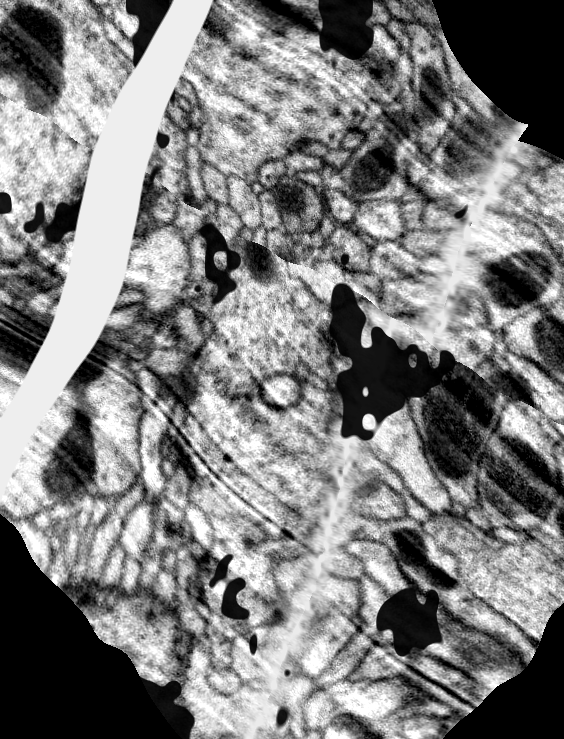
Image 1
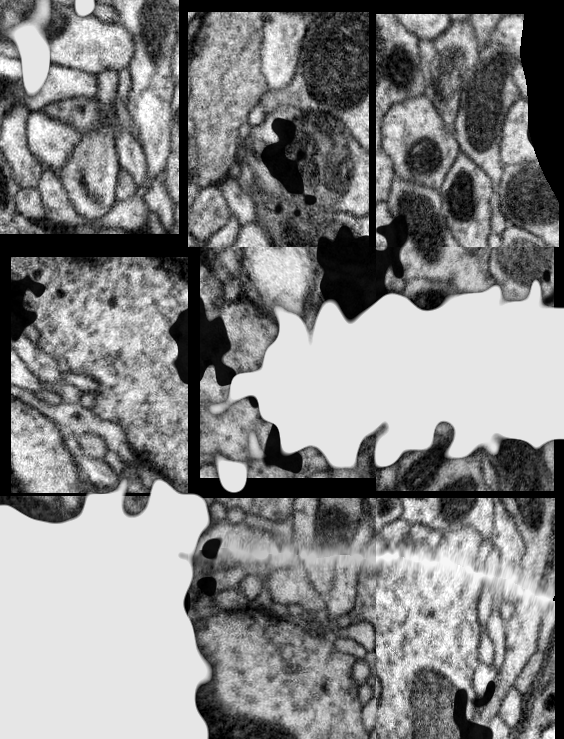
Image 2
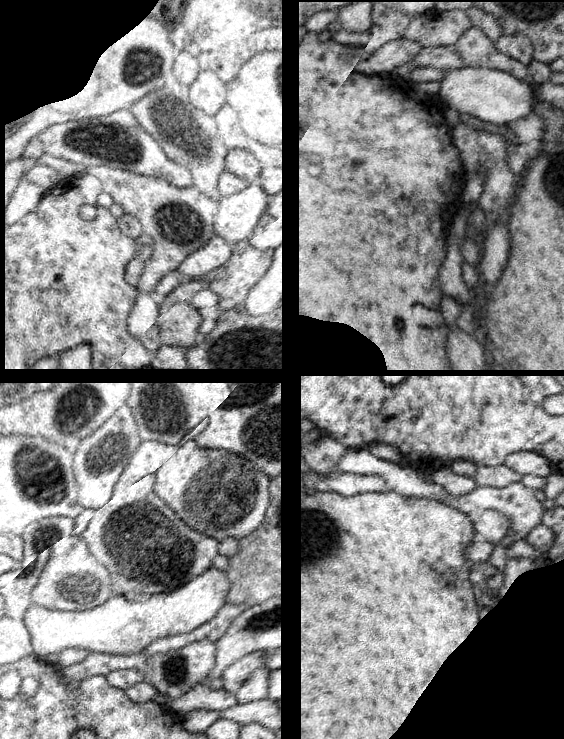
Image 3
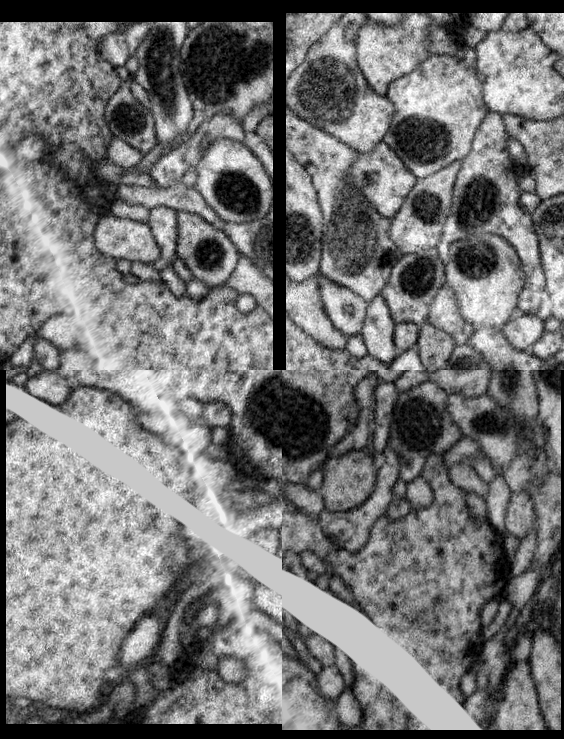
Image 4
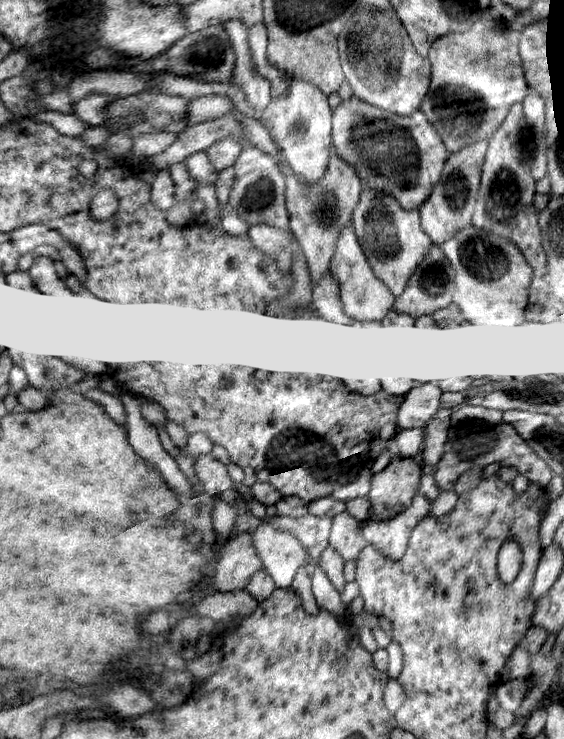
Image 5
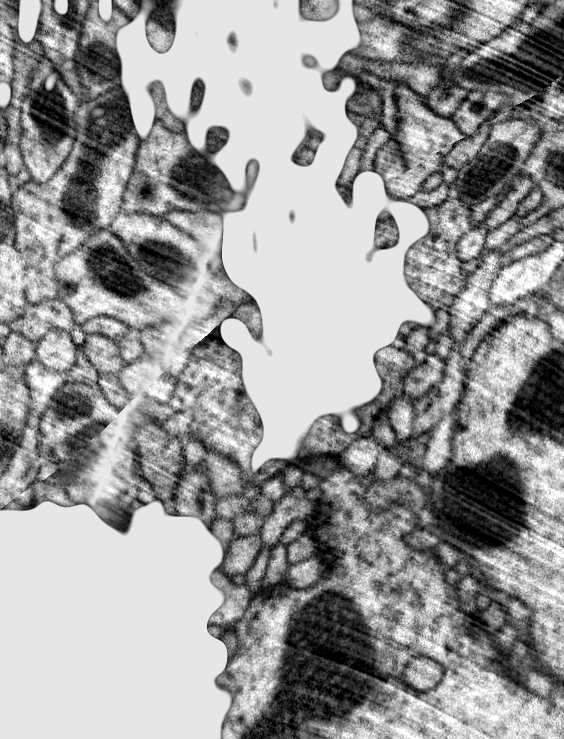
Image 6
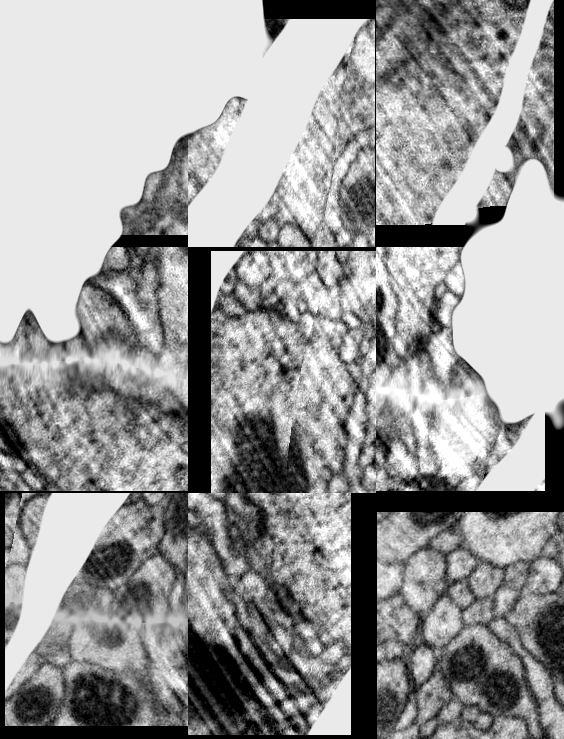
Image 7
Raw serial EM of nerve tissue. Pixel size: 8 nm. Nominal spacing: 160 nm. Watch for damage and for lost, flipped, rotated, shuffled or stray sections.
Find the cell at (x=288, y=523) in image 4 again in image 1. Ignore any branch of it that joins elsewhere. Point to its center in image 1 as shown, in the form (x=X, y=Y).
(x=247, y=205)

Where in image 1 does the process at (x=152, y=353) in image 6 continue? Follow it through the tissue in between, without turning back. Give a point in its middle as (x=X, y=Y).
(x=391, y=262)

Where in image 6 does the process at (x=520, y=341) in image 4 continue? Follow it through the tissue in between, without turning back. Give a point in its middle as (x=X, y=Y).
(x=56, y=352)

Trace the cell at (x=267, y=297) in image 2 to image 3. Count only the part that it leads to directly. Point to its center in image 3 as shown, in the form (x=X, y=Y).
(x=123, y=627)

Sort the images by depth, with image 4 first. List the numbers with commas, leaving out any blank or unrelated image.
4, 5, 3, 1, 7, 2, 6

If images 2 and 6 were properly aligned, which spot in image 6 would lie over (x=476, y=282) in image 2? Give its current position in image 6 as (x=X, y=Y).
(x=32, y=241)

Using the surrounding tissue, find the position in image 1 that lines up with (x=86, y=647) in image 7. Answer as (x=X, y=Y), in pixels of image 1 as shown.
(x=528, y=333)

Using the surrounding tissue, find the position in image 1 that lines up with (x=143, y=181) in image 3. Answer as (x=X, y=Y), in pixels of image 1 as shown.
(x=400, y=136)

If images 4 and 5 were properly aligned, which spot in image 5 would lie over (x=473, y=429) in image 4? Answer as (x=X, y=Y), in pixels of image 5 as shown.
(x=528, y=440)

